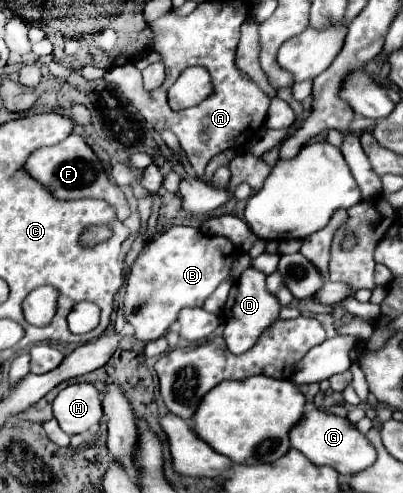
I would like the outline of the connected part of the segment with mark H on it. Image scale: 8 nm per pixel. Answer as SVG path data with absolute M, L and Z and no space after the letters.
M91 383L67 385L53 401L53 415L67 435L89 431L103 415L99 391Z

